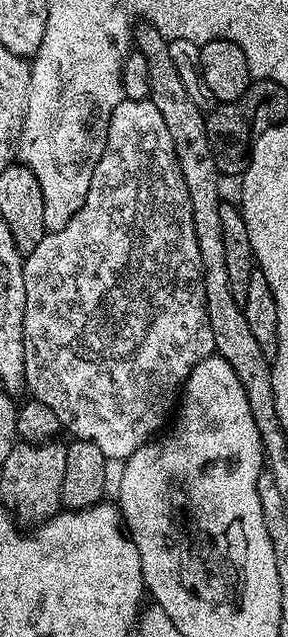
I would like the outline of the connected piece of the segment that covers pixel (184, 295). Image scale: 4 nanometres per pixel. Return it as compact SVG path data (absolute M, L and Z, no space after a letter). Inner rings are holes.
M123 98L119 106L115 106L107 130L107 146L103 150L103 158L99 158L99 166L95 166L91 190L87 190L83 206L79 206L75 218L71 218L71 222L67 222L63 230L46 234L43 242L39 242L35 250L27 253L23 260L23 282L27 290L27 310L23 318L26 389L31 393L32 399L55 410L55 418L59 418L62 429L66 433L70 432L70 437L95 442L95 446L103 450L106 460L126 460L131 454L135 454L135 450L139 450L139 446L149 443L166 427L165 415L174 411L175 401L185 379L189 377L195 365L215 352L215 338L211 334L211 322L207 318L199 242L195 238L187 186L179 170L171 134L167 134L167 125L163 123L163 114L155 110L149 99Z

